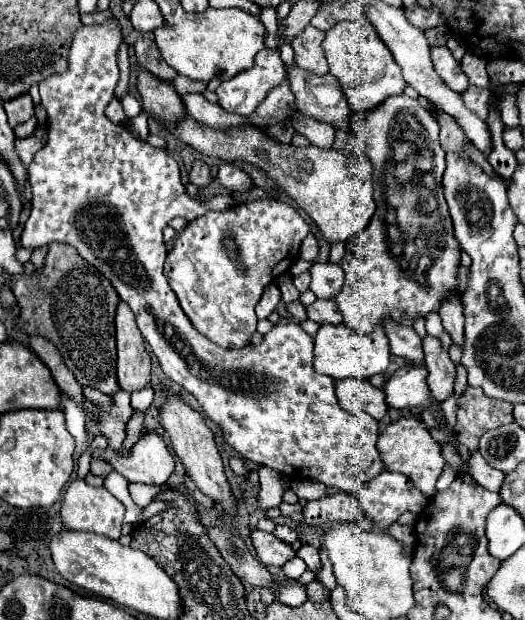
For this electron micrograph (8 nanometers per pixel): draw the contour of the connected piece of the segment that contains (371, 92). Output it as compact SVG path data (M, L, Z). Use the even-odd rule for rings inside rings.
M367 17L357 21L335 23L327 31L323 49L329 61L329 69L339 79L347 103L355 113L369 111L377 107L381 101L385 101L387 97L403 93L405 79L399 71L399 65L395 63L395 59L391 59L391 51L381 43L377 31L371 27Z

